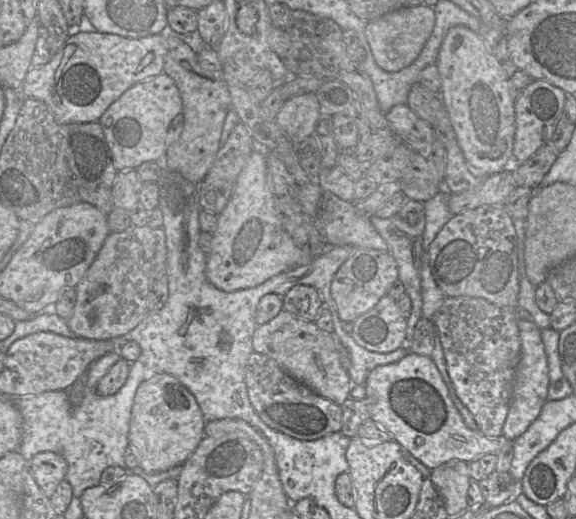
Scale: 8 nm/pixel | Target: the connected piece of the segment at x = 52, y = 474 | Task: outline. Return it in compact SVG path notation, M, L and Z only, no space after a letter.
M46 451L37 453L28 462L28 469L44 495L50 498L65 479L67 463L60 455Z

